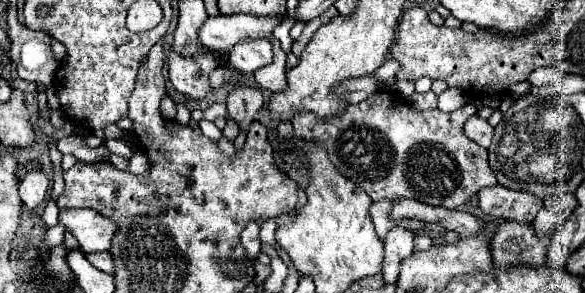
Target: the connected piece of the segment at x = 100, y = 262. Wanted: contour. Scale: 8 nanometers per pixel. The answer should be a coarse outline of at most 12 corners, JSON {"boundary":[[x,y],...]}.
{"boundary":[[90,252],[86,260],[104,272],[114,272],[110,252]]}

